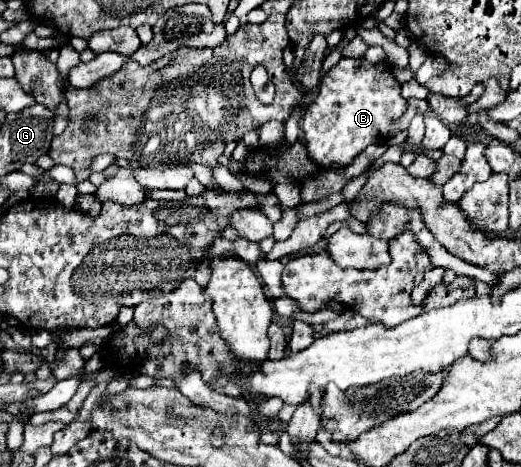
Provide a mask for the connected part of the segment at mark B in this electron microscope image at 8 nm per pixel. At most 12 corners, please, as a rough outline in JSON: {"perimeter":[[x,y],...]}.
{"perimeter":[[340,59],[302,119],[320,167],[350,165],[408,107],[386,63]]}

